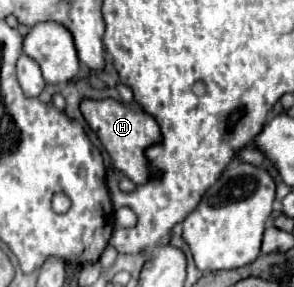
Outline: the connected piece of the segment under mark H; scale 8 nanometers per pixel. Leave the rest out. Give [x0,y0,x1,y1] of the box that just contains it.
[81,97,161,185]

